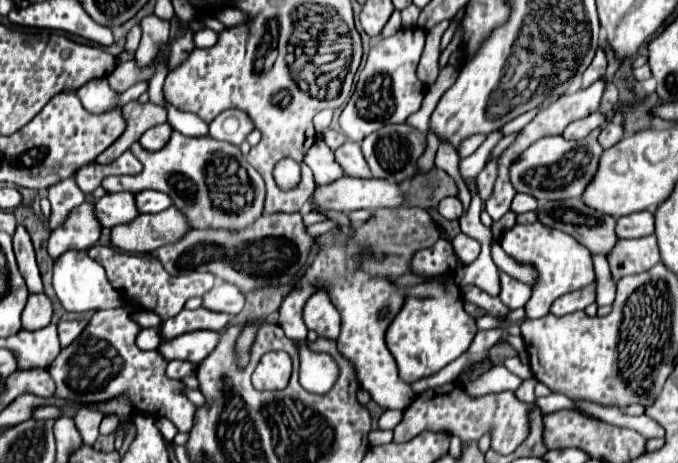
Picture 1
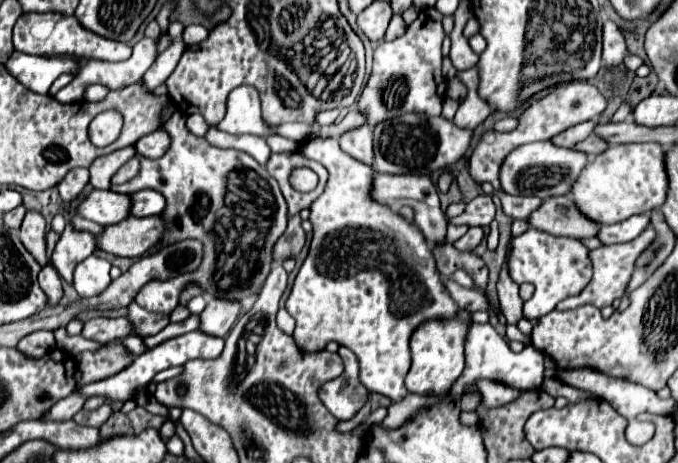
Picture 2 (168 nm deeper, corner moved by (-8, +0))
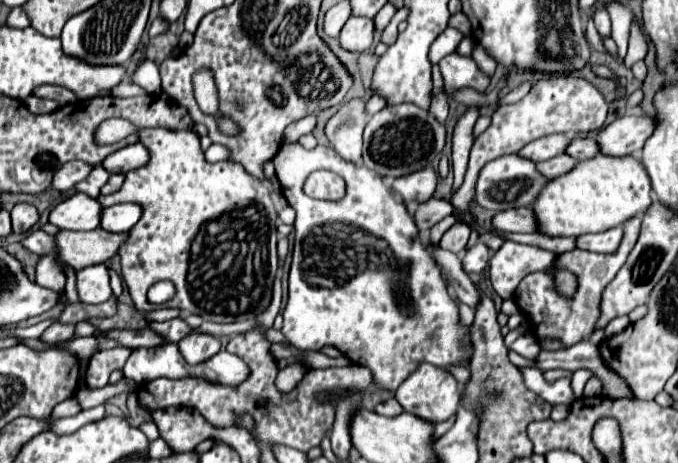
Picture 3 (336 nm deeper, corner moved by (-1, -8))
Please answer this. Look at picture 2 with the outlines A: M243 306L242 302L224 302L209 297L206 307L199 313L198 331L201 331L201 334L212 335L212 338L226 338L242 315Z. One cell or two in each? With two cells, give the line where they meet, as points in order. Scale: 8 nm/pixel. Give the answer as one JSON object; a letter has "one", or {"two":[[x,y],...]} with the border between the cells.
{"A":"one"}

